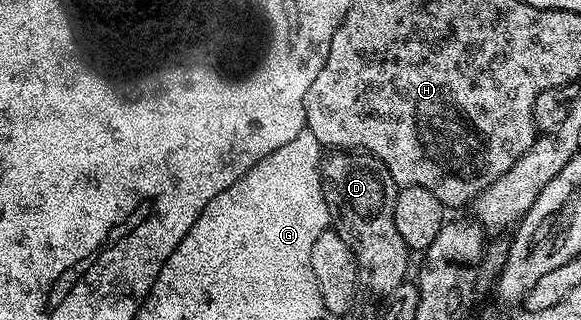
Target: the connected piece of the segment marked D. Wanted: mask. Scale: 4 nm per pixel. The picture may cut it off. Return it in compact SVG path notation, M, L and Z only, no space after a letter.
M332 151L321 160L320 182L324 188L324 198L328 204L329 214L334 218L335 224L342 230L343 236L352 246L352 254L356 260L356 279L361 290L373 293L376 297L387 299L398 286L405 284L408 273L408 245L398 235L398 227L394 227L394 203L396 193L384 193L386 174L379 161L371 155L361 156L352 151Z

